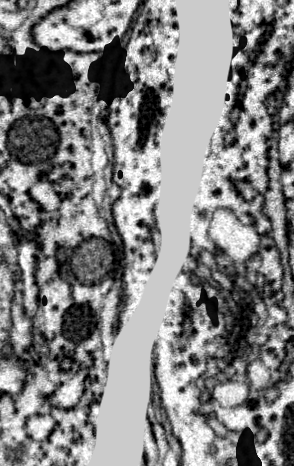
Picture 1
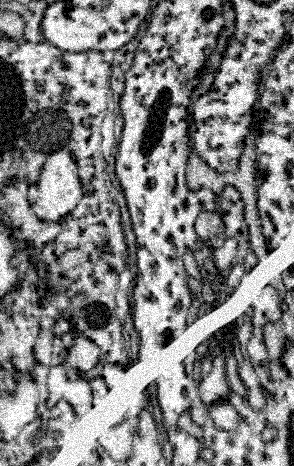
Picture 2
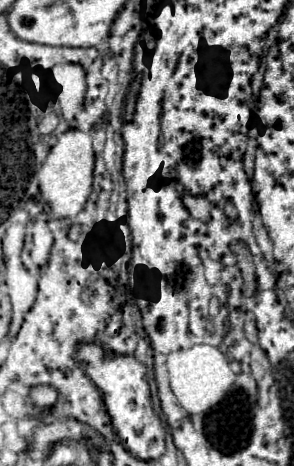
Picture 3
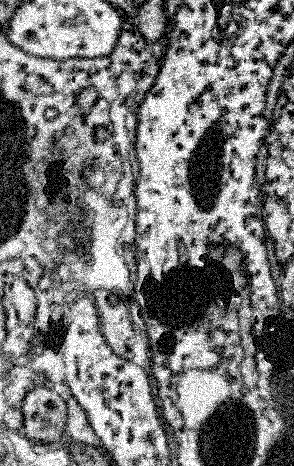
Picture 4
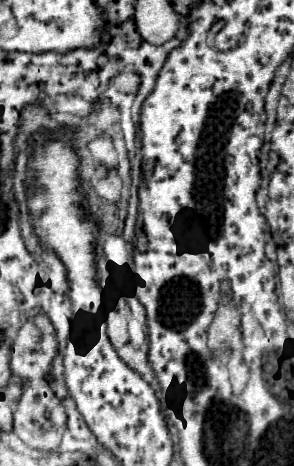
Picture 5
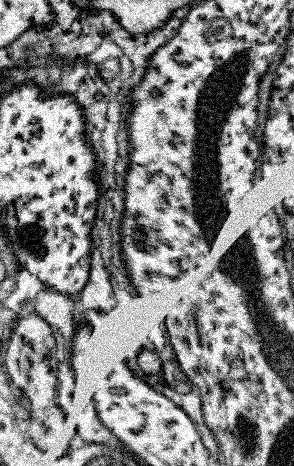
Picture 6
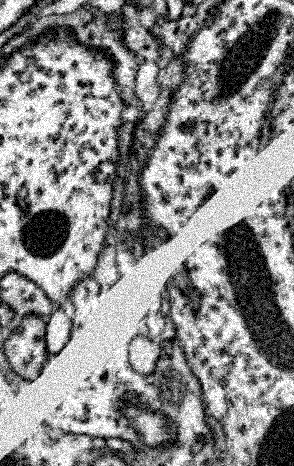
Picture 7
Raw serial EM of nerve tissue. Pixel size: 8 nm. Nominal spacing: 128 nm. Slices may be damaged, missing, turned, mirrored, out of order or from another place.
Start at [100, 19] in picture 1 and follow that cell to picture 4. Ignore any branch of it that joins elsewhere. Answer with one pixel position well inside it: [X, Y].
[59, 24]

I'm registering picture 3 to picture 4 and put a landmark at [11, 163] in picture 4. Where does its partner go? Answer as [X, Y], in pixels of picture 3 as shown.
[1, 149]

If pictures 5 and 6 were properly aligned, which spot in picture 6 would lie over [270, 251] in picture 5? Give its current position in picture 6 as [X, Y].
[286, 257]

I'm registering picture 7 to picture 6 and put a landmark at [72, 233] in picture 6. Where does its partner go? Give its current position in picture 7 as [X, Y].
[81, 222]

